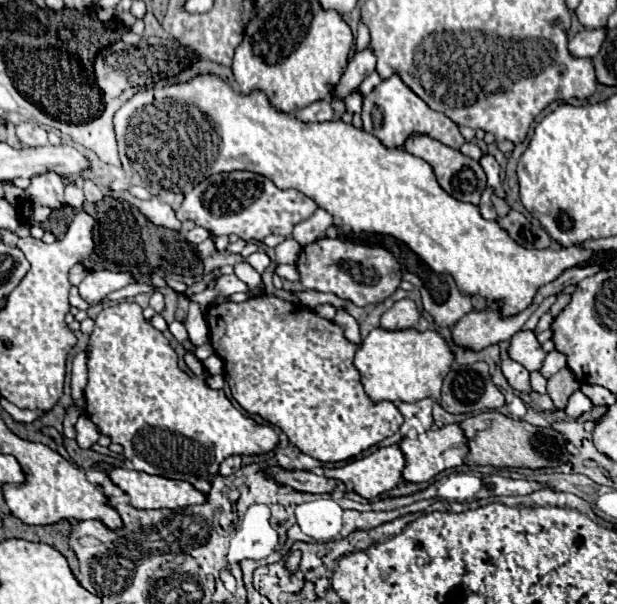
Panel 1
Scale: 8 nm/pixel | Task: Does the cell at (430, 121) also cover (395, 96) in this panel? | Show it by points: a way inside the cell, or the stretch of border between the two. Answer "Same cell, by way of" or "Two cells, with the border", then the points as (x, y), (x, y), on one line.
Same cell, by way of (411, 115)

